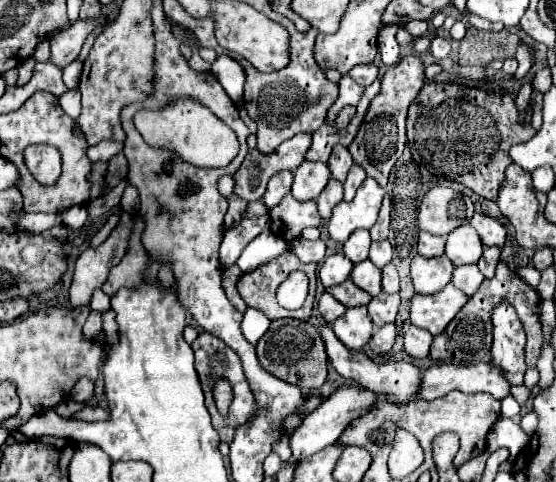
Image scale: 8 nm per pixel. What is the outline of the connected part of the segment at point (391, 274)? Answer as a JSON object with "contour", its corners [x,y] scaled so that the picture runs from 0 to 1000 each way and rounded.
{"contour":[[[700,544],[689,556],[689,602],[692,606],[718,606],[718,573],[714,573],[707,544]]]}

